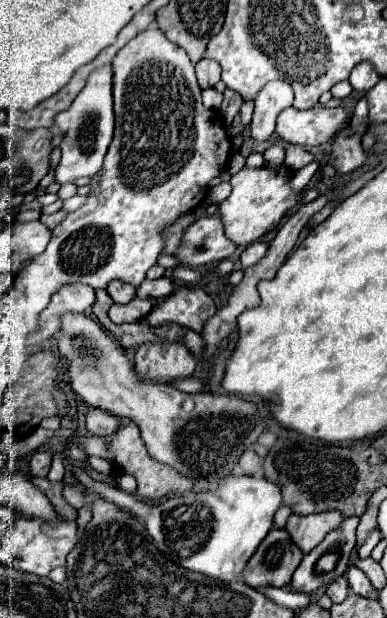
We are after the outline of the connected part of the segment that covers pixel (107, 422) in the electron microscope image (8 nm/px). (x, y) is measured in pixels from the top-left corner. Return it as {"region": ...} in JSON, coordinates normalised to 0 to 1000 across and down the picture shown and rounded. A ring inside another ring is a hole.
{"region":[[[227,662],[217,681],[222,681],[222,694],[238,704],[258,704],[258,707],[284,707],[310,694],[305,675],[269,662]]]}

